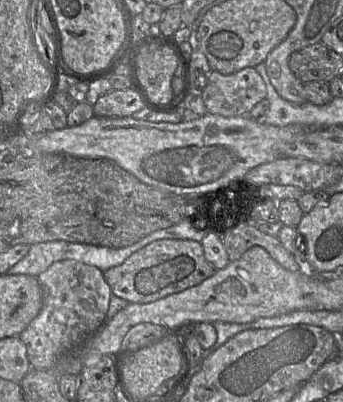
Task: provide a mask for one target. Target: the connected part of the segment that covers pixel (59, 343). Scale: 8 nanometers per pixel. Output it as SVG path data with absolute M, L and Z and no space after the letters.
M75 260L54 262L37 276L43 306L39 314L18 335L27 348L33 369L51 369L63 356L74 353L107 320L112 290L103 271Z

